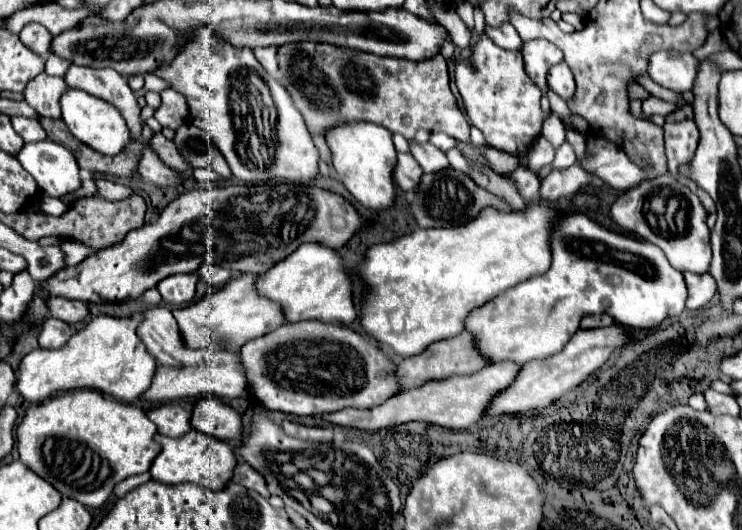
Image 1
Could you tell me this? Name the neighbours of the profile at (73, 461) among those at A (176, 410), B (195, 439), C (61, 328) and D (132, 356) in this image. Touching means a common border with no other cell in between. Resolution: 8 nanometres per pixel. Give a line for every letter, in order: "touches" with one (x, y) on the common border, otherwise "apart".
A: touches (152, 422)
B: touches (158, 453)
C: apart
D: touches (84, 388)

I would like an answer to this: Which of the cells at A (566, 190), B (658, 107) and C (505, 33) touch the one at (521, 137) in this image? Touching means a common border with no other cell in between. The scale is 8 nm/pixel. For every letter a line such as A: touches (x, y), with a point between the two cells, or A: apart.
A: apart
B: apart
C: touches (497, 44)

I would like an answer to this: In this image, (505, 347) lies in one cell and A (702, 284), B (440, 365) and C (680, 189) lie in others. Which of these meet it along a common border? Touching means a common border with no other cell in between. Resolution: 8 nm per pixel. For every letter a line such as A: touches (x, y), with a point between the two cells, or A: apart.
A: touches (686, 291)
B: touches (476, 345)
C: touches (661, 251)

